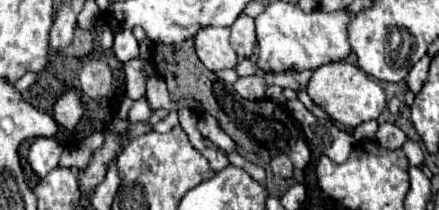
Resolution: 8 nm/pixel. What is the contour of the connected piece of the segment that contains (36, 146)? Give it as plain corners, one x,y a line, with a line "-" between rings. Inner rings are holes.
36,137
30,145
28,163
38,177
46,177
54,167
58,167
62,155
62,145
50,137

